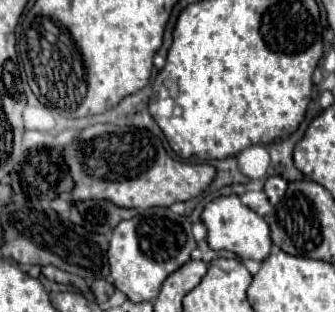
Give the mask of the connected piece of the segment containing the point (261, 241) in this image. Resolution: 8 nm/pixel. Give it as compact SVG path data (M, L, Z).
M221 195L205 205L201 213L201 221L207 227L207 243L211 249L227 249L241 259L255 259L263 261L269 255L271 249L271 237L269 227L263 217L259 217L255 211L245 207L237 195Z

